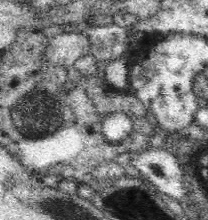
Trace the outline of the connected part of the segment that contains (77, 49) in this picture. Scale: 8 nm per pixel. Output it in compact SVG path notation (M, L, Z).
M62 32L50 38L49 45L45 49L45 60L51 66L71 67L78 58L90 53L90 49L89 36L83 33Z

